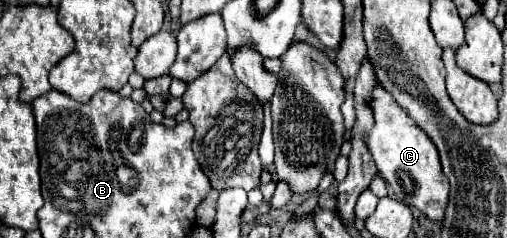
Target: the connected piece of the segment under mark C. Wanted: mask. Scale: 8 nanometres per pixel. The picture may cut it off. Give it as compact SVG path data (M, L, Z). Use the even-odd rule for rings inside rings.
M376 86L372 90L370 108L374 114L374 126L364 136L364 142L374 158L378 174L390 184L396 200L416 206L430 220L440 222L448 204L450 184L448 178L444 178L442 174L434 142L428 138L428 134L424 134L424 130L420 130L420 126L416 126L416 122L396 104L392 94L388 94L382 86Z

